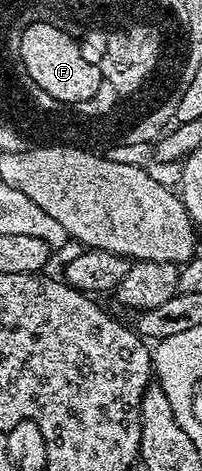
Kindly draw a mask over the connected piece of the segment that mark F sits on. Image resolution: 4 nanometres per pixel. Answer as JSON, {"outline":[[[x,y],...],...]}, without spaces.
{"outline":[[[46,26],[31,27],[23,39],[23,58],[26,58],[28,75],[41,89],[49,91],[51,97],[56,97],[59,101],[86,101],[96,93],[103,77],[99,64],[89,57],[91,58],[84,50],[83,44],[64,30],[55,31],[53,27]]]}

